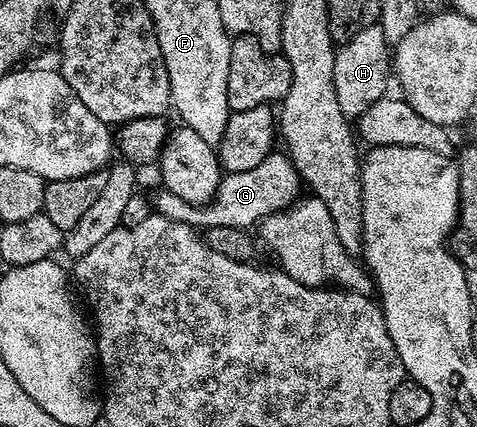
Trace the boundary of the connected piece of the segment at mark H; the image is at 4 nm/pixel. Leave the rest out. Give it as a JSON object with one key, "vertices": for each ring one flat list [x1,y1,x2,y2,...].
{"vertices":[[379,24,362,29,362,32,356,33,348,43,341,44,337,48,334,61,334,89,335,95,338,97,339,107,342,109,344,115,349,119,357,119,368,107,383,98,389,90,387,89,388,79,390,83,391,75,392,51]]}

